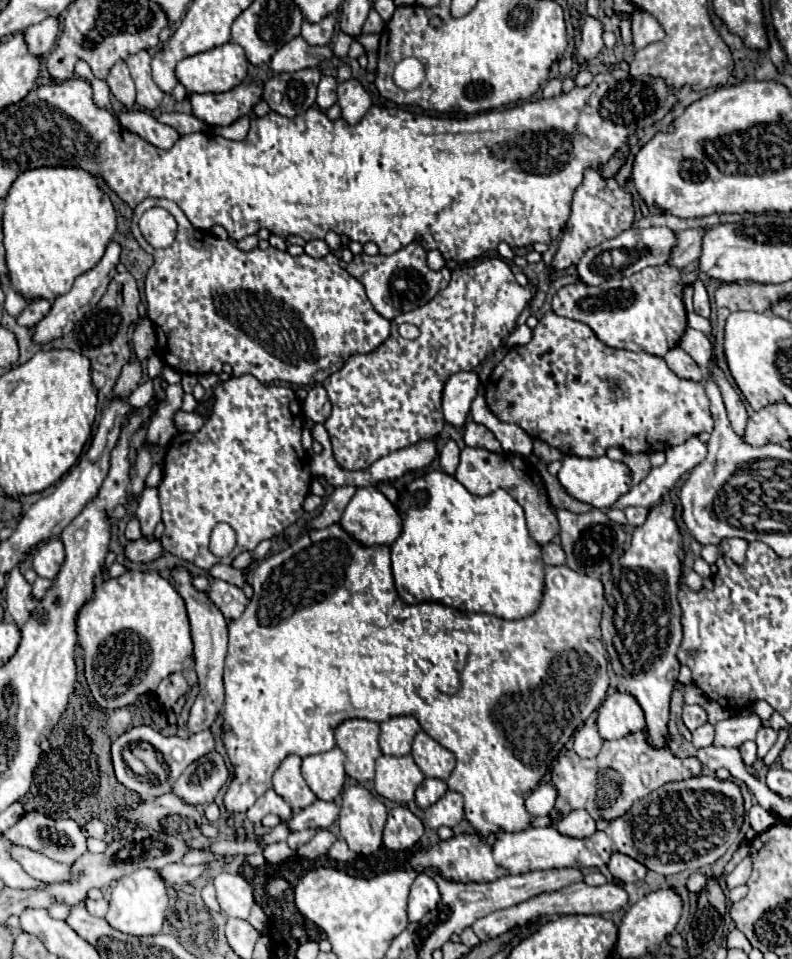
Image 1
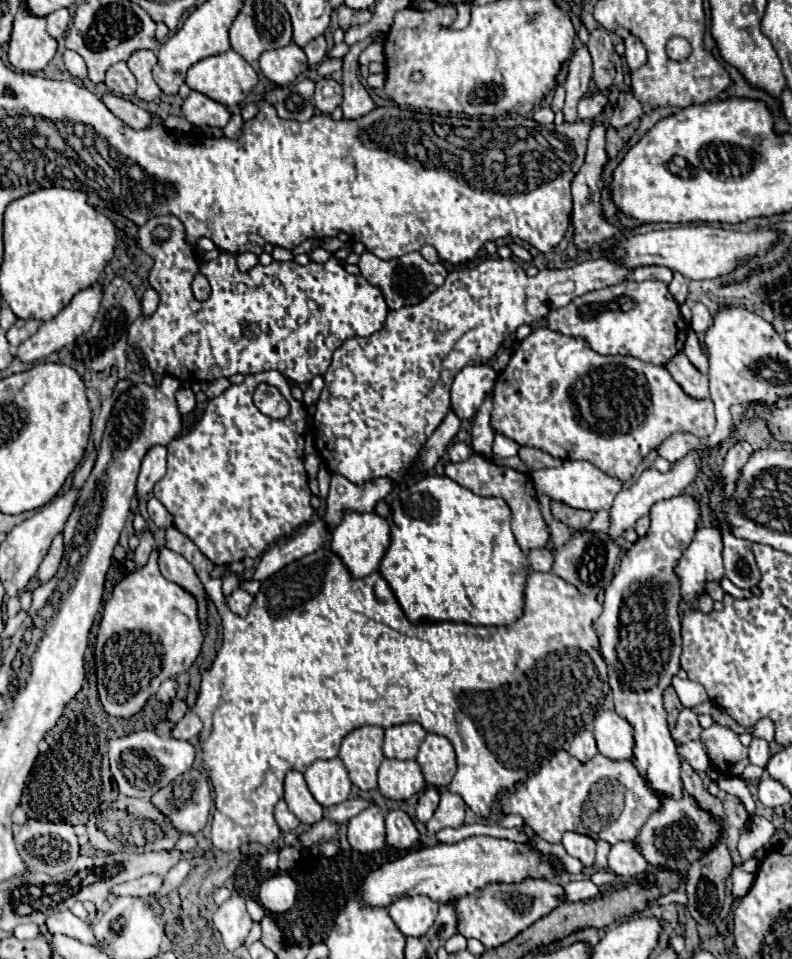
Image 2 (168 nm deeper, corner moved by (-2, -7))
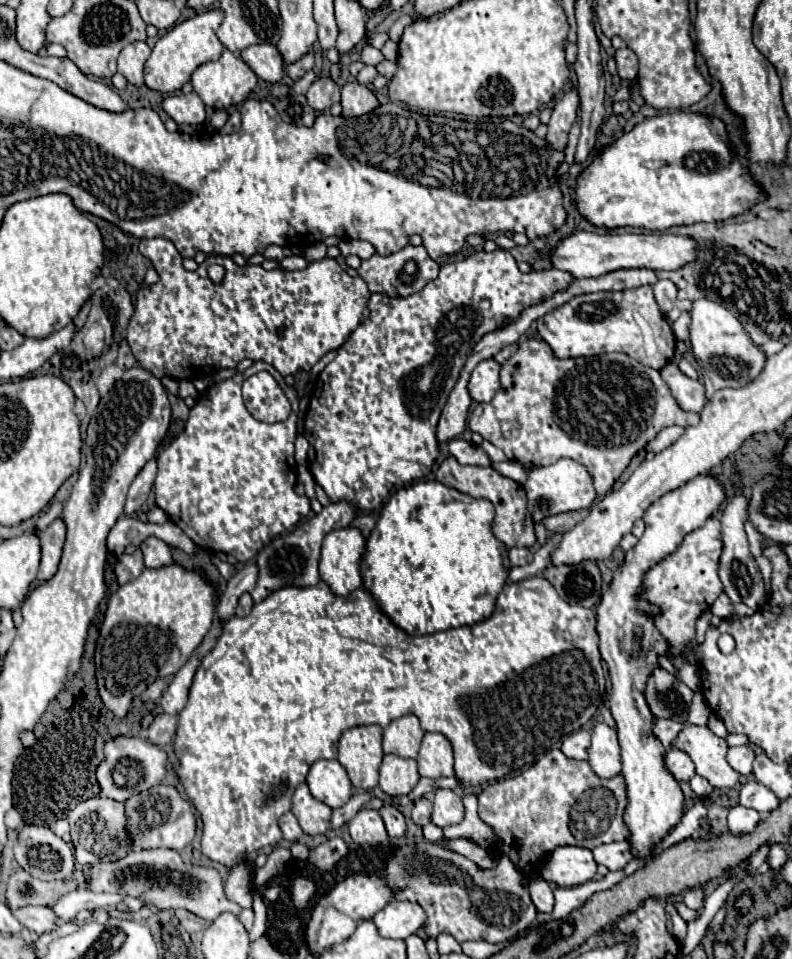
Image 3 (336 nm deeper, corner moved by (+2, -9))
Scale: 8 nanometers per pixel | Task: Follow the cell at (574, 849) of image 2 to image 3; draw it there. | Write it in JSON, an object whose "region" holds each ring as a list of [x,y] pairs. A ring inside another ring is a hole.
{"region":[[[572,845],[558,847],[546,857],[542,865],[542,877],[558,887],[574,887],[586,883],[594,877],[594,873],[596,861],[592,851]]]}

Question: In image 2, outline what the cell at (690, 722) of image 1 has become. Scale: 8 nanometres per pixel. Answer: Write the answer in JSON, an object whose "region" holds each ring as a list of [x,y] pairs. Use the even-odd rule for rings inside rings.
{"region":[[[684,709],[678,715],[676,725],[670,729],[670,733],[676,743],[688,743],[692,739],[698,739],[702,733],[702,727],[698,723],[698,715],[692,709]]]}

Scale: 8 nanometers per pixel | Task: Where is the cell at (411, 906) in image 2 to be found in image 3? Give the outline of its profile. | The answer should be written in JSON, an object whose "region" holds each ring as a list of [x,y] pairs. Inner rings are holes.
{"region":[[[392,901],[372,921],[382,937],[406,939],[424,927],[424,909],[412,901]]]}

